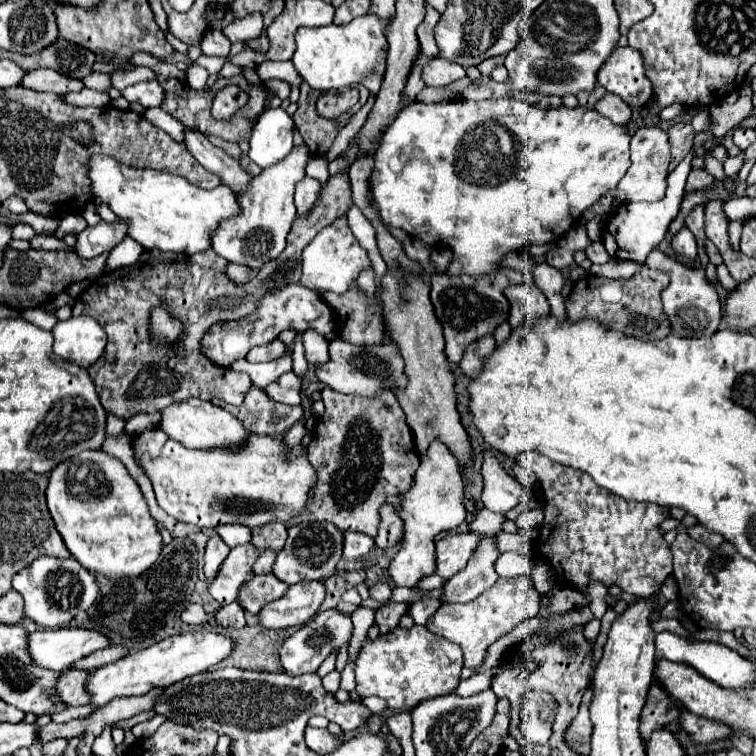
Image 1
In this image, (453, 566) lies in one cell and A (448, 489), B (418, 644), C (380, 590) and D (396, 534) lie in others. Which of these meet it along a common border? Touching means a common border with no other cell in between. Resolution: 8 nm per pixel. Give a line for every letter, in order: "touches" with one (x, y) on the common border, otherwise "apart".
A: touches (435, 557)
B: apart
C: apart
D: apart

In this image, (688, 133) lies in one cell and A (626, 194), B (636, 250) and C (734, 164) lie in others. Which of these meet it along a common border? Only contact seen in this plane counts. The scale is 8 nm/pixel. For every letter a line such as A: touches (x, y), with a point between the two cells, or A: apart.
A: touches (671, 150)
B: touches (679, 163)
C: apart

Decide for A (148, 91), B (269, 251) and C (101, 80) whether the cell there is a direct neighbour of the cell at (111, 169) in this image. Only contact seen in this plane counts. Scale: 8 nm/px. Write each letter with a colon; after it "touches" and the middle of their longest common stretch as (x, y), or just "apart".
A: apart
B: touches (226, 220)
C: apart

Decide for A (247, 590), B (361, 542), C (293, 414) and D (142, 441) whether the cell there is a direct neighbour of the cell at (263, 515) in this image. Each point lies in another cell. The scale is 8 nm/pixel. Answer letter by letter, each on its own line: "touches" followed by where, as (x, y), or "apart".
A: apart
B: apart
C: touches (263, 435)
D: touches (152, 456)

